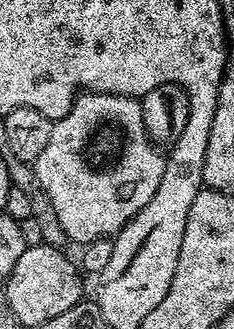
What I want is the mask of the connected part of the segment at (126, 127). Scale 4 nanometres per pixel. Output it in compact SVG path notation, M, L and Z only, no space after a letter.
M85 91L73 102L71 111L67 111L67 115L63 115L63 119L53 122L51 139L47 139L47 147L43 147L43 155L39 155L39 159L32 162L32 166L37 173L42 193L47 195L47 199L51 199L51 207L55 207L55 215L59 215L59 223L63 227L66 238L68 238L70 242L78 241L78 246L84 247L93 241L103 241L112 238L120 232L124 225L126 225L140 209L147 207L147 203L151 203L151 199L159 187L159 181L163 179L165 158L166 154L162 152L158 146L154 145L153 140L149 138L149 132L145 130L143 111L141 110L141 102L138 98Z

